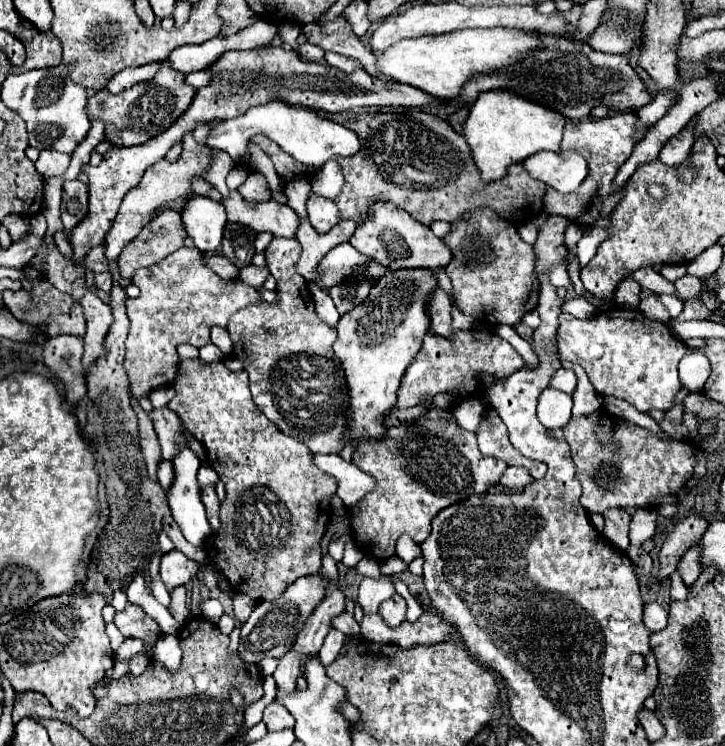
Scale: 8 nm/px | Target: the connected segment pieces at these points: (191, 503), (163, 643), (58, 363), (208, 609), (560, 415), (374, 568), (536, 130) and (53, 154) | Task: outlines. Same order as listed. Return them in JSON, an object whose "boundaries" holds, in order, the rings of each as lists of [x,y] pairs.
{"boundaries":[[[[186,448],[180,450],[178,456],[174,456],[172,464],[174,464],[174,484],[168,492],[168,504],[172,516],[190,544],[204,546],[206,540],[210,538],[210,526],[196,484],[196,472],[202,460],[194,450]]],[[[162,636],[158,642],[160,650],[154,650],[154,660],[160,660],[168,670],[180,666],[180,642],[176,636]]],[[[62,334],[48,338],[44,344],[44,362],[64,382],[68,400],[76,402],[86,394],[86,372],[82,366],[84,338]]],[[[206,600],[206,602],[202,602],[202,618],[206,618],[206,620],[210,620],[210,622],[218,622],[220,620],[220,616],[224,614],[224,610],[222,610],[222,604],[218,602],[218,600]]],[[[546,388],[538,398],[538,420],[554,430],[566,426],[572,416],[572,396],[556,388]]],[[[366,556],[358,562],[355,568],[363,577],[378,578],[381,574],[378,562]]],[[[502,90],[482,92],[474,102],[474,106],[470,108],[468,120],[464,122],[464,138],[470,146],[470,154],[482,176],[482,182],[502,180],[512,164],[524,162],[528,156],[536,152],[542,150],[560,152],[562,130],[564,130],[562,114],[554,114],[544,106],[526,102],[524,98],[518,98],[516,94]]],[[[42,150],[40,158],[36,160],[36,170],[44,178],[62,176],[68,166],[70,166],[70,156],[62,154],[62,152],[56,152],[56,150]]]]}

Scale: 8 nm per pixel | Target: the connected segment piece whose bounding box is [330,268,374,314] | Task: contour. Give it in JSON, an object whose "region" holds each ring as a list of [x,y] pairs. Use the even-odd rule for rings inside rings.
{"region":[[[366,268],[354,270],[350,280],[340,282],[330,290],[330,296],[334,298],[336,310],[340,314],[350,312],[352,308],[356,308],[358,304],[362,304],[366,300],[372,286],[374,286],[374,280],[370,276],[366,276]]]}

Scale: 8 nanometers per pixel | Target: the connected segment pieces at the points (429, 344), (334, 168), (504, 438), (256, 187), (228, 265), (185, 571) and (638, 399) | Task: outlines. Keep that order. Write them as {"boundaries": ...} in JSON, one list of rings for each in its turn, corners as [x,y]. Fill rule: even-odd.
{"boundaries":[[[[468,330],[468,332],[458,332],[454,338],[440,338],[436,334],[426,334],[424,344],[420,352],[414,356],[412,364],[408,366],[402,384],[398,388],[398,408],[408,408],[416,406],[422,396],[434,396],[440,392],[450,392],[458,386],[462,386],[462,396],[474,396],[476,394],[476,384],[480,384],[480,376],[492,378],[500,382],[502,378],[510,376],[512,372],[520,370],[522,356],[498,334],[490,332],[478,332],[478,330]]],[[[330,160],[316,172],[316,178],[314,178],[314,184],[312,184],[312,192],[332,200],[332,198],[336,198],[340,194],[342,184],[344,184],[342,170],[340,170],[340,166],[334,160]]],[[[494,408],[484,410],[476,436],[478,436],[480,452],[484,456],[496,456],[496,458],[502,458],[506,464],[528,468],[534,478],[542,478],[546,474],[546,464],[524,458],[520,452],[514,450],[514,446],[508,440],[506,424],[502,422],[502,418],[496,414]]],[[[252,172],[248,176],[248,180],[238,188],[240,194],[244,194],[244,198],[248,198],[250,202],[262,202],[262,200],[270,200],[270,186],[264,174],[260,172]]],[[[210,254],[208,256],[208,266],[220,276],[220,278],[226,278],[226,280],[236,280],[238,278],[238,272],[240,272],[240,268],[234,264],[234,262],[230,262],[226,256],[222,256],[222,254]]],[[[172,550],[168,554],[162,554],[160,564],[160,576],[168,590],[174,590],[178,586],[186,586],[194,576],[198,574],[198,562],[186,558],[182,552]]],[[[622,306],[604,310],[598,316],[588,318],[588,320],[578,320],[572,314],[562,312],[556,340],[558,340],[560,358],[572,364],[580,364],[600,394],[624,398],[630,404],[634,404],[636,410],[640,412],[648,412],[652,408],[670,410],[674,406],[674,398],[682,388],[678,377],[678,363],[680,358],[686,354],[686,344],[678,342],[670,334],[666,324],[648,320],[640,310],[626,310]]]]}

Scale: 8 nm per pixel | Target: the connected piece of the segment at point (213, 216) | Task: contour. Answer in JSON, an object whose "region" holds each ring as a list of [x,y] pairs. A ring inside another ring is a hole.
{"region":[[[196,194],[190,198],[180,214],[188,236],[194,240],[198,250],[208,254],[220,248],[226,224],[226,212],[222,210],[220,202]]]}

